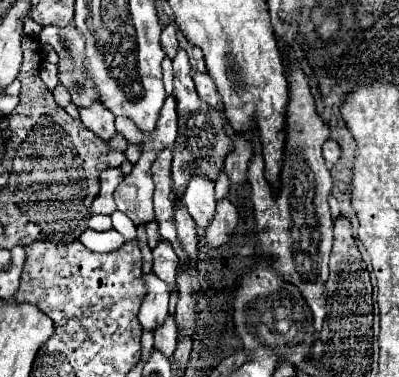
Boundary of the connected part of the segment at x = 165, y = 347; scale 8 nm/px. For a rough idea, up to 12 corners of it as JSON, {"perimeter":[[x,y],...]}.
{"perimeter":[[169,314],[155,330],[155,348],[171,358],[175,350],[177,324]]}

